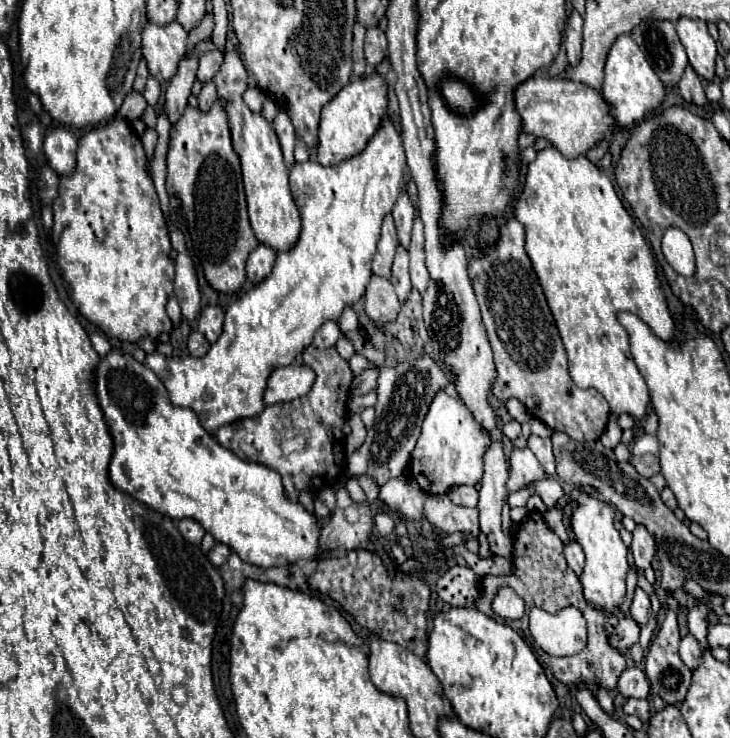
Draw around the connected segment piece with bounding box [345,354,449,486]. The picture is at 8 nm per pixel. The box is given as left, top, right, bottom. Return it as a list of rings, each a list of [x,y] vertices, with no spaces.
[[[419,356],[417,360],[397,364],[395,368],[381,368],[377,380],[377,404],[375,404],[375,424],[367,430],[363,446],[347,456],[345,472],[349,476],[367,474],[377,486],[393,478],[403,478],[409,466],[409,454],[421,434],[421,422],[431,406],[433,396],[449,384],[447,374],[431,356]]]

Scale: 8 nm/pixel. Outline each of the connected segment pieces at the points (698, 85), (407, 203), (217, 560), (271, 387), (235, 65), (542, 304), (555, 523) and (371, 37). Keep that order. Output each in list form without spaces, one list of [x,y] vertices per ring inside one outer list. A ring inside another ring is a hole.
[[[687,66],[685,74],[683,74],[681,82],[679,82],[679,92],[681,92],[681,96],[685,98],[687,104],[703,106],[707,102],[703,82],[701,82],[701,78],[695,74],[695,70],[691,66]]]
[[[401,190],[399,200],[393,208],[393,218],[395,218],[395,226],[397,226],[397,234],[399,234],[399,244],[403,248],[407,248],[411,242],[411,226],[413,226],[413,218],[415,218],[415,206],[413,206],[407,190]]]
[[[217,542],[211,550],[209,550],[209,560],[215,564],[215,566],[223,566],[225,562],[227,562],[227,556],[229,556],[229,548],[225,546],[225,544],[221,544],[221,542]]]
[[[289,364],[273,370],[265,390],[265,404],[279,404],[301,398],[311,390],[315,372],[305,364]]]
[[[239,52],[225,54],[223,66],[215,74],[213,82],[217,86],[219,98],[227,102],[233,148],[239,154],[241,168],[243,168],[243,184],[245,184],[251,228],[255,230],[255,236],[261,244],[271,246],[275,252],[285,252],[291,246],[295,246],[295,242],[299,238],[301,218],[299,218],[299,210],[295,206],[295,200],[291,196],[287,168],[283,164],[283,154],[281,154],[277,134],[275,134],[273,126],[261,114],[253,114],[241,98],[241,94],[247,88],[247,70],[241,62]]]
[[[511,218],[501,224],[495,244],[475,242],[467,272],[495,354],[497,378],[493,396],[503,402],[517,398],[535,418],[543,420],[551,430],[557,428],[559,432],[565,432],[573,440],[599,440],[609,418],[607,400],[593,388],[583,390],[575,386],[567,372],[567,354],[561,336],[525,252],[523,224]],[[477,256],[487,278],[477,278]]]
[[[553,508],[553,510],[547,510],[543,516],[545,516],[549,528],[551,528],[563,542],[569,542],[567,528],[565,528],[565,524],[563,524],[563,510],[561,510],[561,508]]]
[[[367,28],[365,36],[365,58],[371,66],[377,66],[387,54],[387,38],[379,28]]]

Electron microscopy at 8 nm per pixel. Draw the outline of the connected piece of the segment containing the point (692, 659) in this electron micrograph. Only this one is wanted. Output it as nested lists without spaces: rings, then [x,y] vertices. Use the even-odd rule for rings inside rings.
[[[685,634],[681,638],[679,652],[681,652],[681,658],[683,658],[683,662],[687,664],[689,670],[695,670],[699,666],[701,658],[703,658],[703,648],[699,646],[699,642],[691,634]]]

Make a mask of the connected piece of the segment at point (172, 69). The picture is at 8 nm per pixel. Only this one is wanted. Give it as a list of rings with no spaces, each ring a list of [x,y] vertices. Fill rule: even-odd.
[[[179,22],[167,26],[147,24],[143,28],[143,56],[151,76],[159,82],[171,80],[177,74],[177,64],[187,52],[187,32]]]

